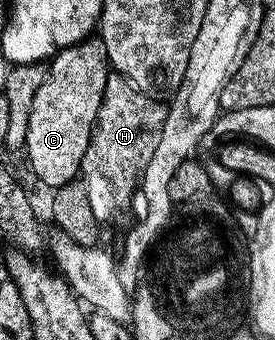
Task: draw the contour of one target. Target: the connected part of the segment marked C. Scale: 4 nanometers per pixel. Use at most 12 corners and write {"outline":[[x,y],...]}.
{"outline":[[107,45],[58,51],[31,105],[24,154],[48,189],[89,155]]}

